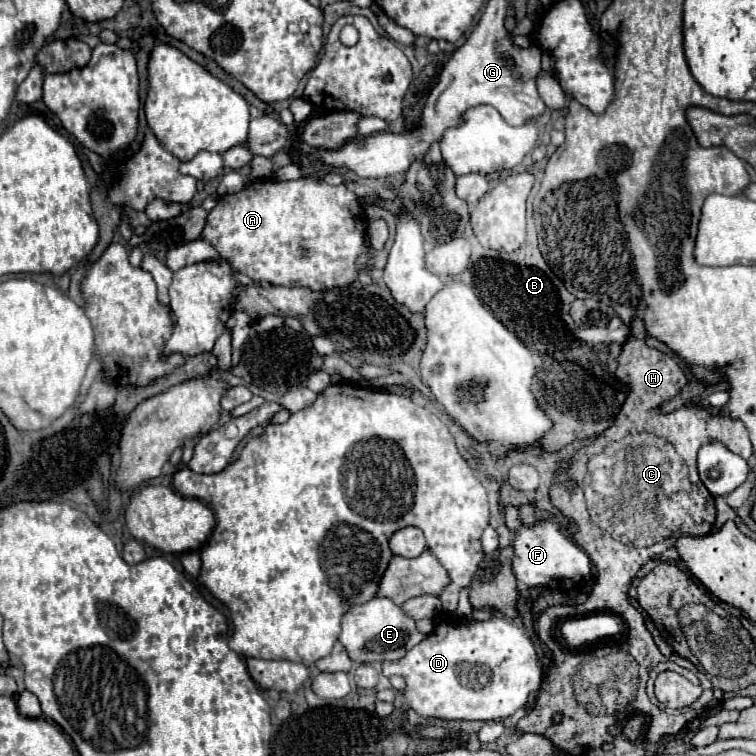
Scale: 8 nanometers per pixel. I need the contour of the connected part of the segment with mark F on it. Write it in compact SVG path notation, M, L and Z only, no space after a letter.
M506 507L506 525L516 531L514 537L514 575L518 581L526 583L528 587L546 585L546 587L560 587L560 589L574 589L584 577L590 575L590 559L588 555L566 535L560 533L558 525L550 519L538 521L534 527L526 527L518 521L518 509Z

